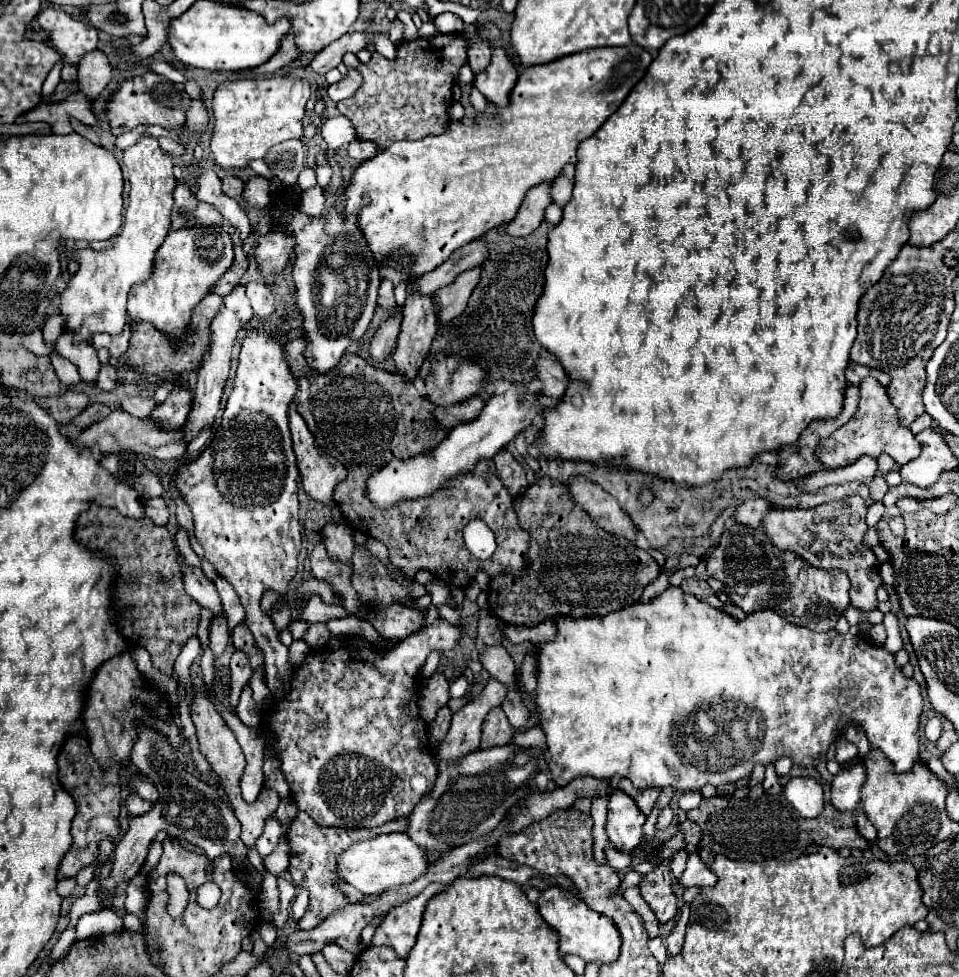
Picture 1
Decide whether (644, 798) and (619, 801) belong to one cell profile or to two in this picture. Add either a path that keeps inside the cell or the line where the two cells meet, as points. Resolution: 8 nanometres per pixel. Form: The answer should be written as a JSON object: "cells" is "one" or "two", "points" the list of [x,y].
{"cells":"two","points":[[615,786],[624,791],[624,793],[627,793],[634,800],[638,809],[646,816]]}

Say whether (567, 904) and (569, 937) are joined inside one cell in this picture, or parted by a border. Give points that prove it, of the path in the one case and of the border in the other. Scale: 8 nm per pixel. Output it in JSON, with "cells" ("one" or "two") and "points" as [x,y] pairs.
{"cells":"one","points":[[565,914]]}

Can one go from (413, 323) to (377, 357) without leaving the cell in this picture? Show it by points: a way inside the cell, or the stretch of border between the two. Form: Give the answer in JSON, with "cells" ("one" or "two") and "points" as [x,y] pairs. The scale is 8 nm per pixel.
{"cells":"two","points":[[390,359],[390,357],[393,354],[393,350],[397,345],[398,335],[401,331],[401,322],[403,321],[403,307]]}

